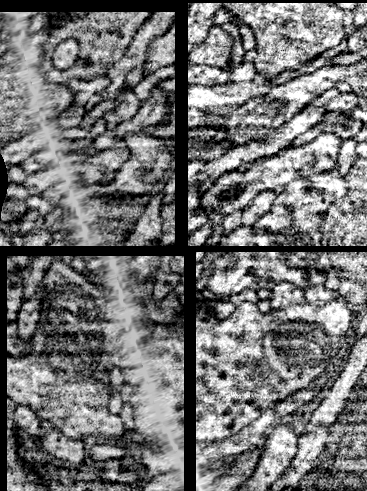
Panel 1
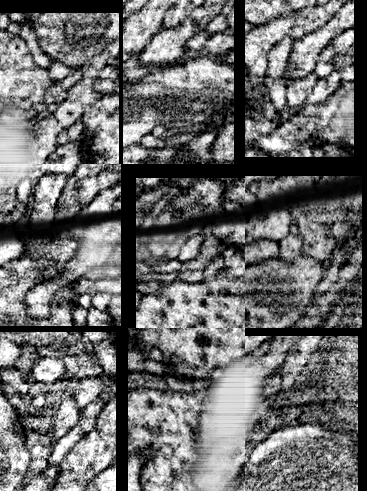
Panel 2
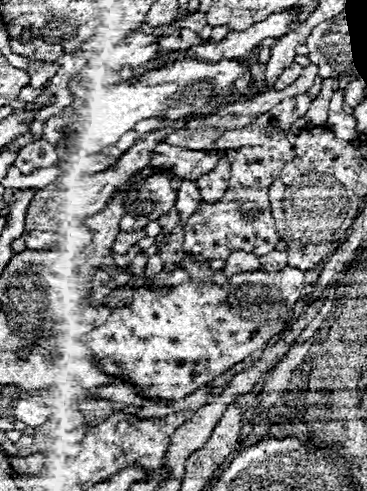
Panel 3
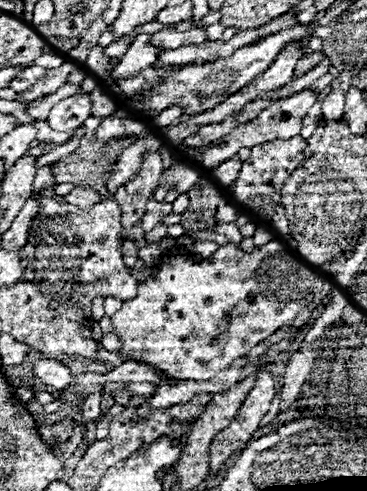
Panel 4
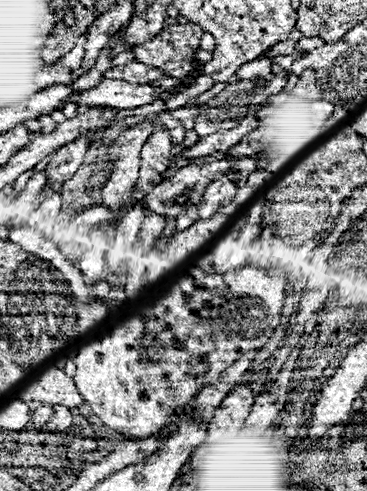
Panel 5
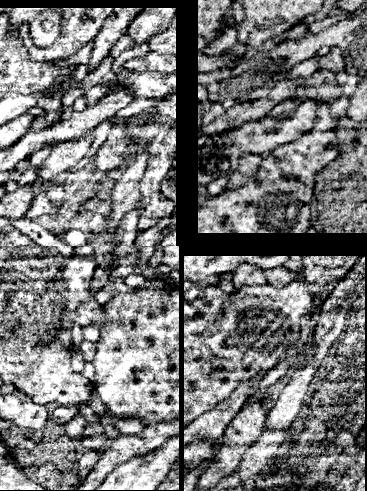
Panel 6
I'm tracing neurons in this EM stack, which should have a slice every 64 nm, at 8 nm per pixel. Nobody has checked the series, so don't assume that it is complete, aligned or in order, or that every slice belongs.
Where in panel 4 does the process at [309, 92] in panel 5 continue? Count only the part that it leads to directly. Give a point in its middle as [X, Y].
[311, 60]

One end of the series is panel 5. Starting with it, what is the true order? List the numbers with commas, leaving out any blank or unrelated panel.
5, 6, 1, 4, 3, 2

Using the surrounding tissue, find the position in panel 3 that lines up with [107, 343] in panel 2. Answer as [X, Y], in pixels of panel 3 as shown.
[96, 369]

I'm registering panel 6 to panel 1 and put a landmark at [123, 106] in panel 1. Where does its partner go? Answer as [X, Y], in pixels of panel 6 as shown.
[99, 86]

